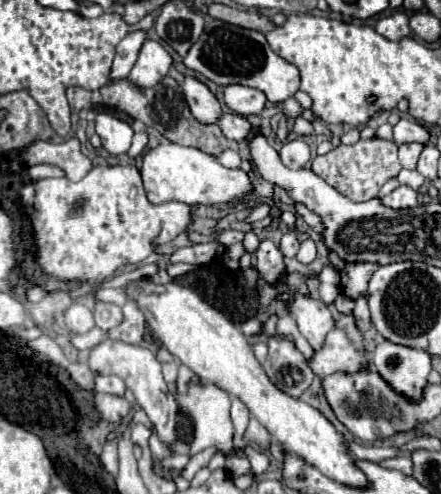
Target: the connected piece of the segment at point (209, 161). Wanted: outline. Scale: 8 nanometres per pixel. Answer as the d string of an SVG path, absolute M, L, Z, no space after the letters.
M161 142L143 154L141 176L147 198L153 204L177 200L189 206L197 204L229 204L239 202L253 192L253 182L241 168L225 168L215 156L205 154L197 148L187 148L173 142Z

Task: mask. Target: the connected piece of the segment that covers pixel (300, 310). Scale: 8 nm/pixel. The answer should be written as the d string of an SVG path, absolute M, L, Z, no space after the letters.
M281 292L277 296L281 300L289 314L295 318L299 332L309 340L313 350L319 350L323 346L323 340L329 330L335 328L333 316L327 310L327 306L321 300L315 300L311 296L305 296L301 292Z

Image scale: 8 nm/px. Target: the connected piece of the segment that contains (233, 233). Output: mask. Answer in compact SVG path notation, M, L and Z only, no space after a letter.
M229 228L229 230L219 232L217 240L219 240L223 246L227 246L227 248L229 248L229 246L233 246L233 244L237 244L237 242L241 242L241 240L243 240L243 232Z

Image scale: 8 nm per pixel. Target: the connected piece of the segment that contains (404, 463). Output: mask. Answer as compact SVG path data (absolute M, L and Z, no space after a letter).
M391 458L391 460L381 462L381 466L385 466L385 468L395 468L395 470L399 470L399 472L407 474L407 476L413 474L413 462L411 462L409 458Z

